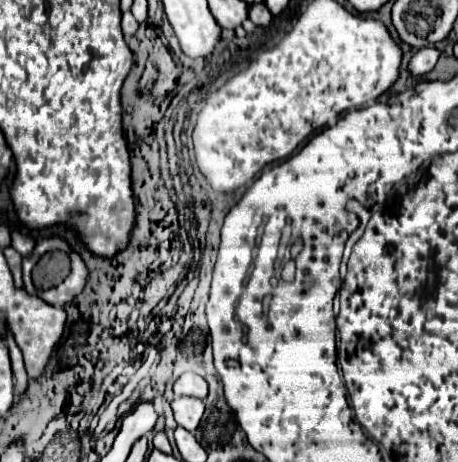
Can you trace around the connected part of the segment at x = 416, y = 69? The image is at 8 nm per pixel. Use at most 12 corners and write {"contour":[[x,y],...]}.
{"contour":[[422,47],[410,61],[414,75],[434,69],[440,59],[436,47]]}

